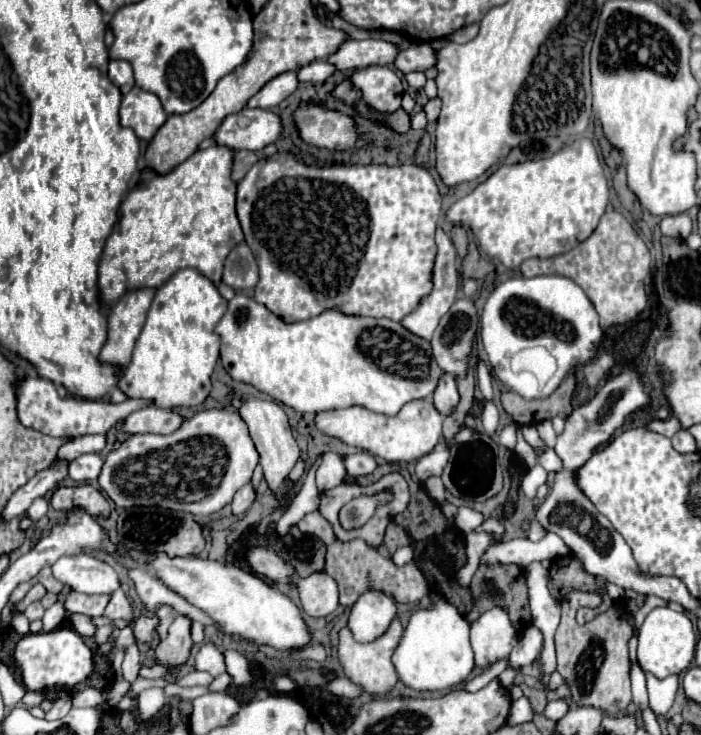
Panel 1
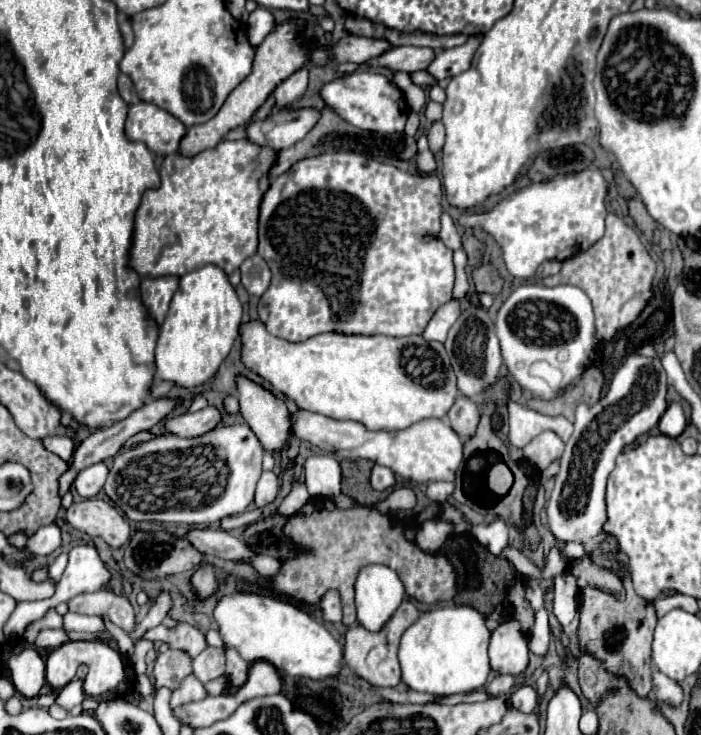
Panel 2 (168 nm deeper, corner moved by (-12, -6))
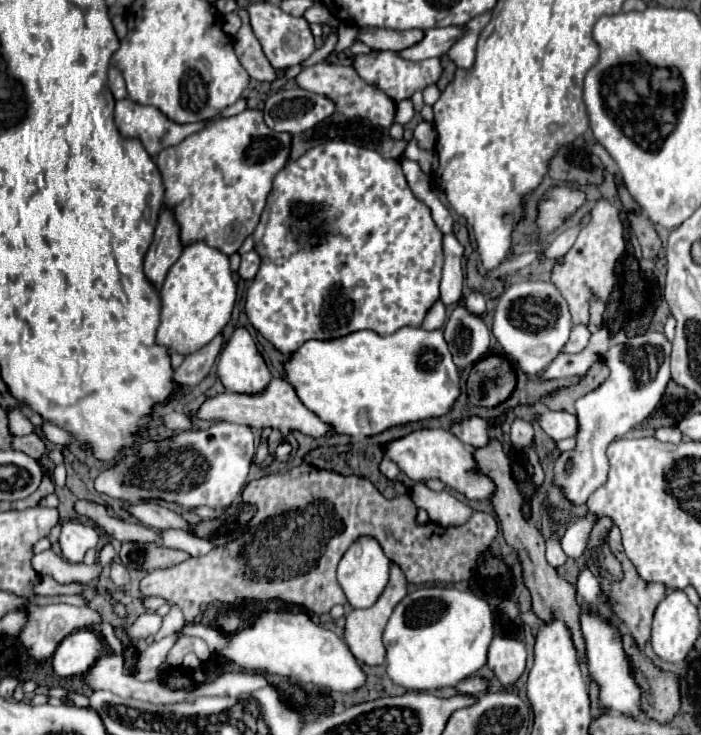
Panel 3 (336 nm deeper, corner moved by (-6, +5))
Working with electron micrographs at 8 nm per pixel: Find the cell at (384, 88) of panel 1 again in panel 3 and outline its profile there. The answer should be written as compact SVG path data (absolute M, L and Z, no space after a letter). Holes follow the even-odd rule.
M320 62L320 64L308 66L306 70L302 70L296 76L296 82L298 82L300 88L304 88L308 92L314 92L314 94L320 94L320 96L334 100L336 112L340 112L348 118L354 118L354 116L368 118L372 124L384 126L384 128L392 126L392 122L394 122L396 102L390 100L390 96L386 96L386 92L382 92L380 88L374 88L374 84L366 84L352 66Z

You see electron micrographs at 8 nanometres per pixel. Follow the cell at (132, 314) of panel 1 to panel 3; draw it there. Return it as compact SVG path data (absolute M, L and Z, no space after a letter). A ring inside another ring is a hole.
M170 210L160 212L158 226L154 230L154 240L144 256L144 274L154 284L156 290L166 280L166 272L182 254L182 244L178 238L178 226Z

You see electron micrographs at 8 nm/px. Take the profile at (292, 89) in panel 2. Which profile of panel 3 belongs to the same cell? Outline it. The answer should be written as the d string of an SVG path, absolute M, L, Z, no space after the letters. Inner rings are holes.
M254 2L246 8L250 12L252 30L254 30L256 38L260 40L262 50L276 72L286 72L290 66L304 62L316 50L314 36L312 36L308 22L304 18L294 18L294 16L282 12L280 6L274 6L270 2Z

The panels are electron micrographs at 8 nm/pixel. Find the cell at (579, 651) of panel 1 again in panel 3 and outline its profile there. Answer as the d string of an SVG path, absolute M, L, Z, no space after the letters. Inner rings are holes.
M616 526L610 528L610 532L608 532L608 536L606 536L604 542L606 542L608 548L612 550L612 554L620 560L622 570L624 570L624 578L622 578L620 582L614 582L614 584L610 586L610 590L606 592L608 606L610 606L612 614L614 614L614 618L616 618L618 622L622 622L622 624L628 628L628 632L632 634L636 646L638 646L640 650L644 650L646 642L650 640L650 626L652 626L654 608L656 608L658 602L666 596L666 586L662 586L662 584L646 584L646 582L636 574L636 568L632 566L632 562L630 562L630 560L626 558L626 554L624 554L624 548L622 548L622 542L620 542L620 530L618 530Z

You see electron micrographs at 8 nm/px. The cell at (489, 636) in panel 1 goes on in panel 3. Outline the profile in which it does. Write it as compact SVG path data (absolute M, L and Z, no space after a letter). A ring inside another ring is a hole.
M494 636L488 648L488 666L504 686L514 684L526 668L524 642L508 636Z

